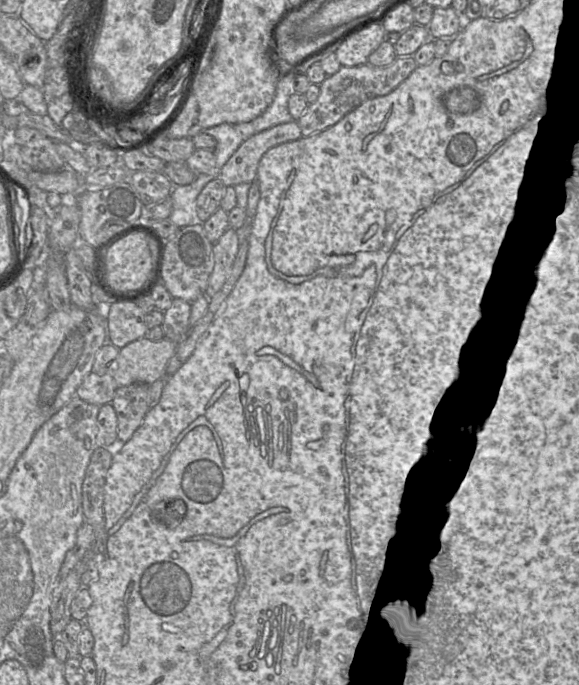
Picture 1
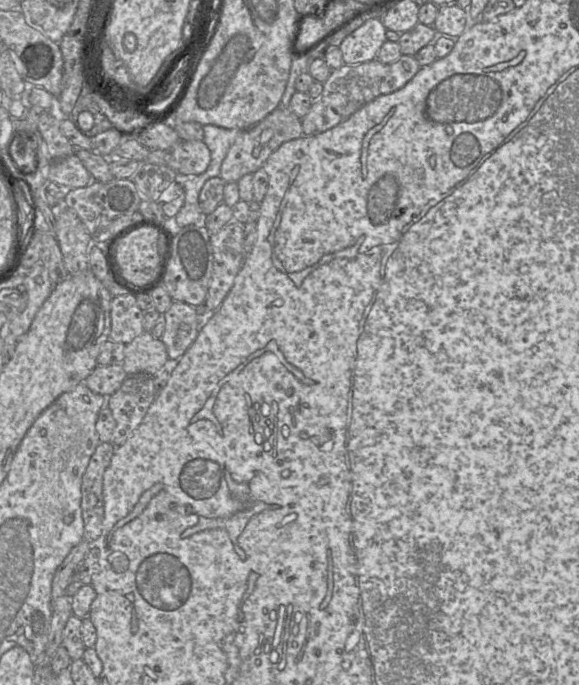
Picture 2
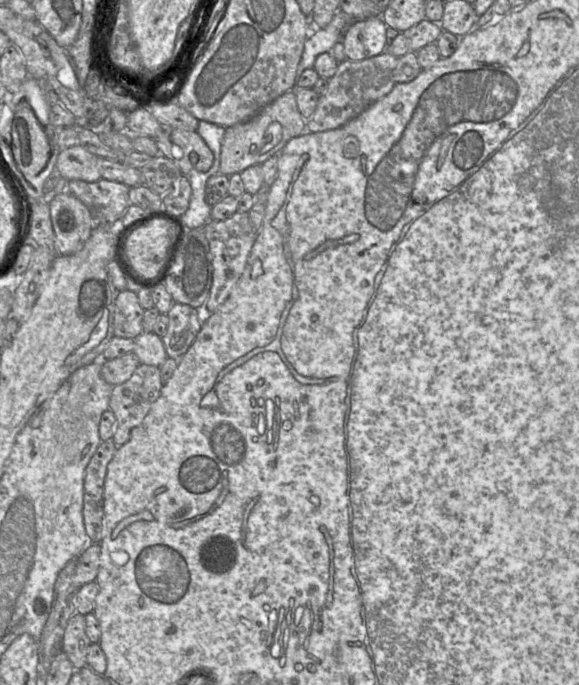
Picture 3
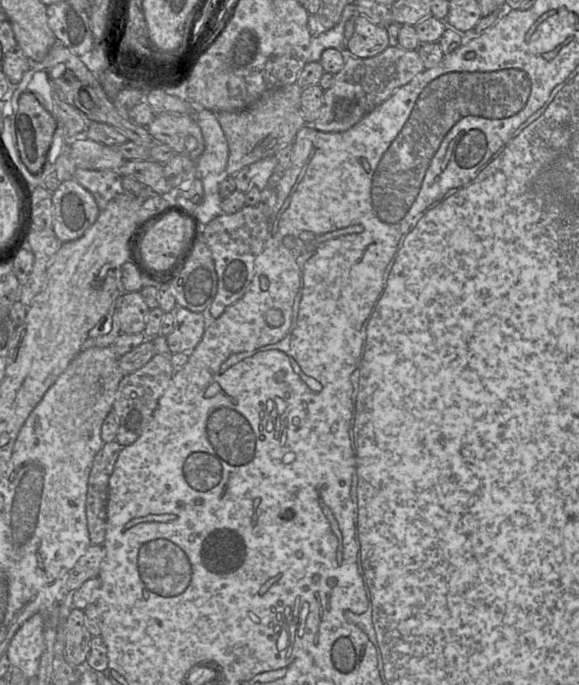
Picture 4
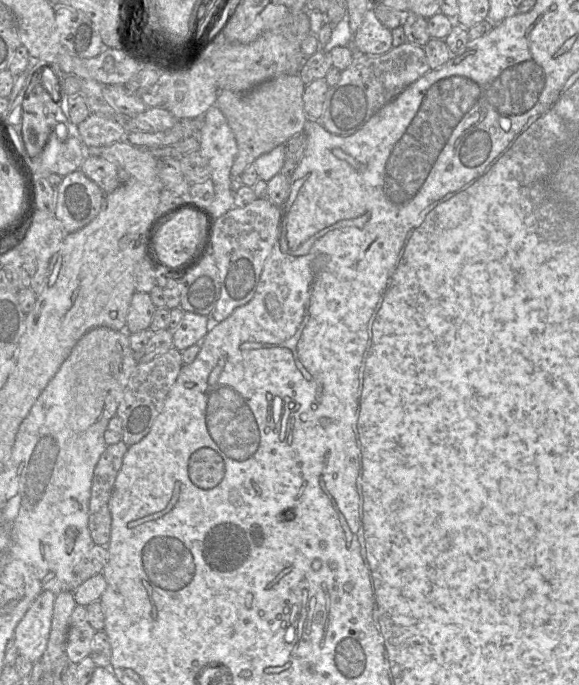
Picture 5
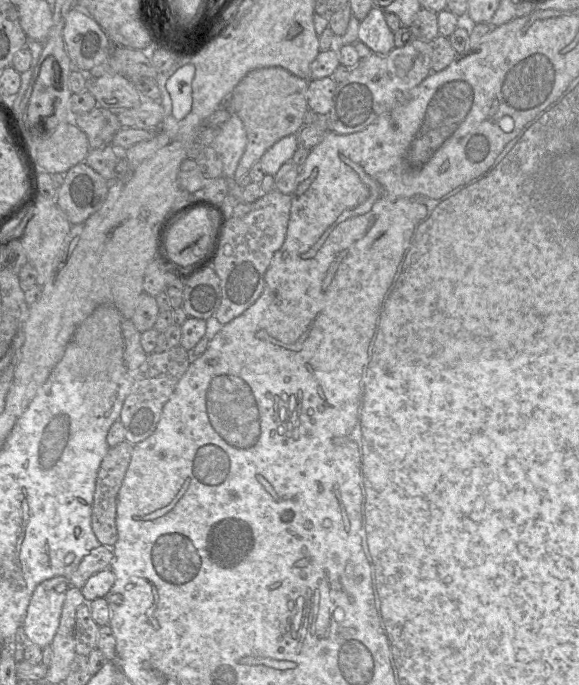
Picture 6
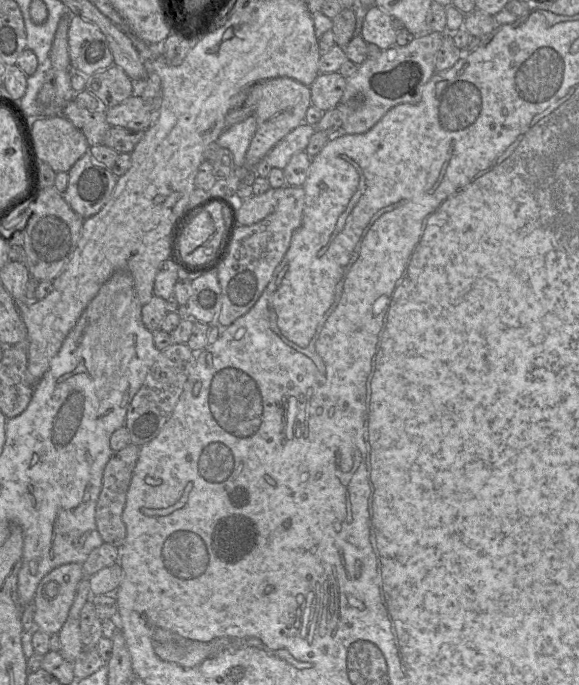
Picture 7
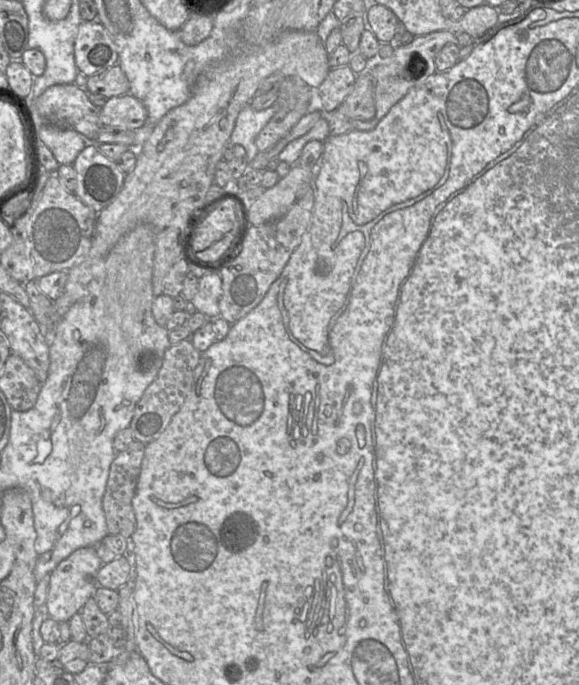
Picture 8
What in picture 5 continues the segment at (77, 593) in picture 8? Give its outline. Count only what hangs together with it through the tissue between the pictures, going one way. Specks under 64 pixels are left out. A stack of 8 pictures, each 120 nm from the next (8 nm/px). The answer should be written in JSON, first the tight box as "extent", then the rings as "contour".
{"extent":[15,591,55,664],"contour":[[[51,591],[40,593],[15,629],[18,654],[33,664],[42,659],[47,649],[55,599]]]}

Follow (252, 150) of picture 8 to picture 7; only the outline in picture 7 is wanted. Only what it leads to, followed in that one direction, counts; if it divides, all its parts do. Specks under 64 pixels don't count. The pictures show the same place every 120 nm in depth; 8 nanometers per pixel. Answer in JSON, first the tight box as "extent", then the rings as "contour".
{"extent":[216,116,256,168],"contour":[[[250,116],[245,120],[224,129],[216,141],[220,147],[231,151],[234,164],[237,168],[244,166],[245,155],[255,131],[256,119],[254,116]]]}

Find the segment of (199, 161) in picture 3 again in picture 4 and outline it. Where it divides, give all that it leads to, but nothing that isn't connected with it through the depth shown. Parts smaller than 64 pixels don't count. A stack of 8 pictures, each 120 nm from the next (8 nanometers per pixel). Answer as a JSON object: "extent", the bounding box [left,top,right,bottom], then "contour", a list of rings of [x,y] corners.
{"extent":[147,114,205,160],"contour":[[[158,114],[147,126],[155,142],[172,148],[176,154],[197,160],[205,150],[202,131],[193,115]]]}

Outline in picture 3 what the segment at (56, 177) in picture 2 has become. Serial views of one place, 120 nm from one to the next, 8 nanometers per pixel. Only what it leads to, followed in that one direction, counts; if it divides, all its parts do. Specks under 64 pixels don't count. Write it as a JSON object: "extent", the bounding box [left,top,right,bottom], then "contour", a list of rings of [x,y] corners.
{"extent":[55,145,102,182],"contour":[[[82,145],[63,149],[57,158],[55,174],[59,174],[69,181],[96,182],[102,179],[97,168],[98,158]]]}

